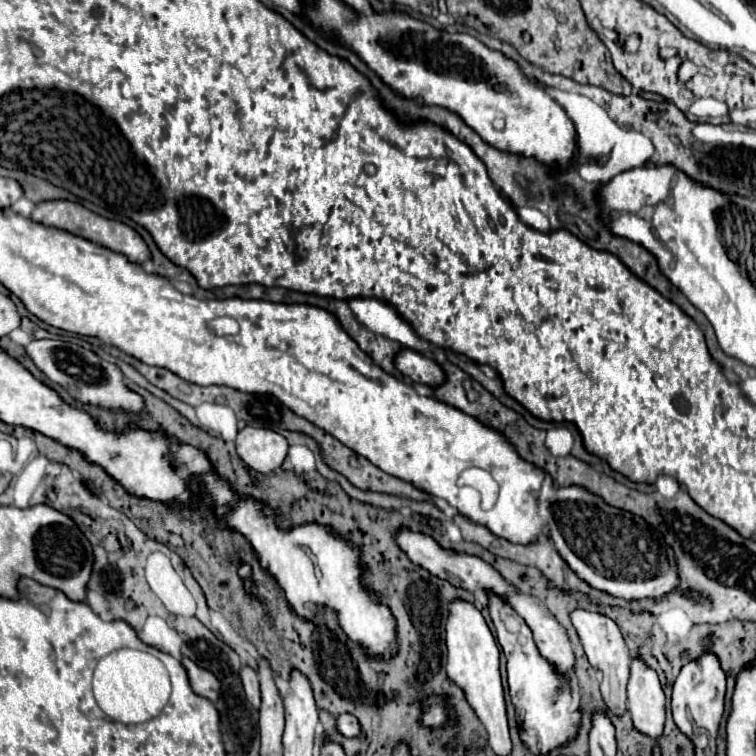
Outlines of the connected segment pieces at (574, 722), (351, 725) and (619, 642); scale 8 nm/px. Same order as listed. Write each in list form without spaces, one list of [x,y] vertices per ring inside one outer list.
[[[490,593],[490,617],[496,627],[498,643],[508,659],[508,685],[510,685],[510,697],[516,707],[516,713],[522,717],[522,741],[524,745],[536,753],[546,755],[550,749],[570,741],[580,725],[580,711],[570,711],[572,691],[568,681],[558,677],[554,673],[554,667],[538,653],[538,647],[532,639],[530,627],[526,621],[504,601],[504,597]]]
[[[344,713],[344,715],[338,715],[338,729],[344,737],[362,737],[362,729],[360,729],[360,723],[356,721],[356,717]]]
[[[574,609],[570,613],[570,619],[578,631],[578,637],[584,645],[584,651],[586,651],[592,667],[596,667],[604,673],[600,691],[602,691],[604,703],[608,705],[608,711],[622,715],[626,711],[626,683],[628,683],[628,669],[630,669],[630,653],[628,653],[628,647],[624,643],[624,637],[622,637],[618,625],[610,617],[606,617],[602,613],[592,613],[586,609]]]

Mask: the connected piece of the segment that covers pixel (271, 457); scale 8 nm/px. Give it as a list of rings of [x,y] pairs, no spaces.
[[[244,427],[236,437],[238,457],[258,473],[272,473],[282,465],[288,451],[288,441],[272,429]]]

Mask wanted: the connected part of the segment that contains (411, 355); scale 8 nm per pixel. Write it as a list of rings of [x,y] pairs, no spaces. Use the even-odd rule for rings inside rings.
[[[400,349],[400,353],[396,353],[396,369],[412,381],[426,383],[430,387],[436,387],[444,381],[444,371],[440,365],[414,349]]]

